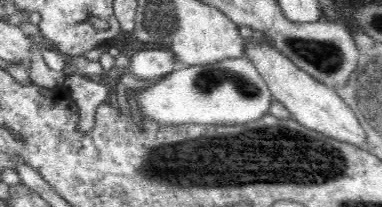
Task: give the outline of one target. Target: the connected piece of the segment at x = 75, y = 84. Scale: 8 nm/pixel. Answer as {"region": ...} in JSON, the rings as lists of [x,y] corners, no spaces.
{"region":[[[78,73],[62,80],[74,96],[76,105],[79,105],[80,108],[80,117],[78,117],[78,125],[76,125],[78,132],[91,130],[95,124],[96,108],[106,101],[108,95],[115,97],[115,87],[112,87],[112,83],[107,85],[94,83],[90,78]]]}

